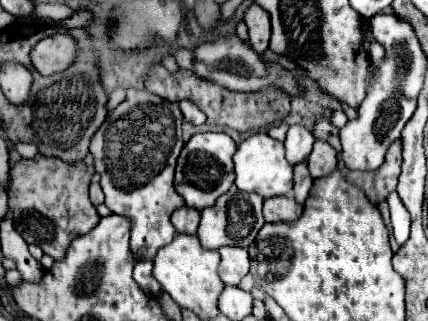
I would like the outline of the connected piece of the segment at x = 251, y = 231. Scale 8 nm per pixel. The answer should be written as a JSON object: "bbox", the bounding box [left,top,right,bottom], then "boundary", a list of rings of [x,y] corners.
{"bbox":[198,186,264,250],"boundary":[[[232,186],[226,194],[222,194],[216,204],[208,206],[202,210],[202,220],[198,226],[198,240],[204,248],[208,250],[218,250],[222,246],[240,246],[248,248],[250,242],[258,236],[260,228],[264,226],[264,216],[262,216],[262,196],[258,194],[248,194]]]}

